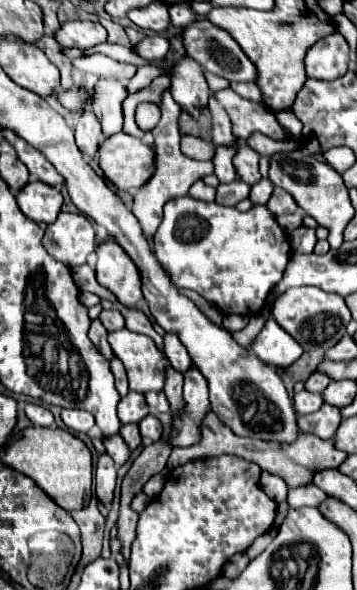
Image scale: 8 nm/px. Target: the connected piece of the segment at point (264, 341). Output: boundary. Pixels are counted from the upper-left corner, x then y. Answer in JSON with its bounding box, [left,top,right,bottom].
[251,318,303,368]

